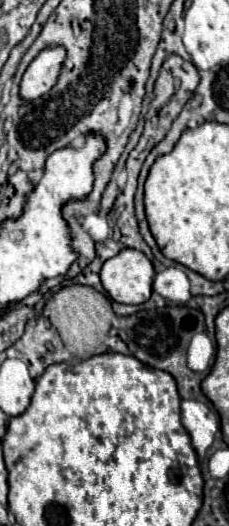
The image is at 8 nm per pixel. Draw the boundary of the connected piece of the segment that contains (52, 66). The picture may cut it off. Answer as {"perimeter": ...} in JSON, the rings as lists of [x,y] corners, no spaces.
{"perimeter":[[[56,45],[44,49],[26,69],[22,83],[20,83],[20,95],[24,101],[34,101],[48,93],[56,83],[64,69],[66,61],[66,49]]]}

